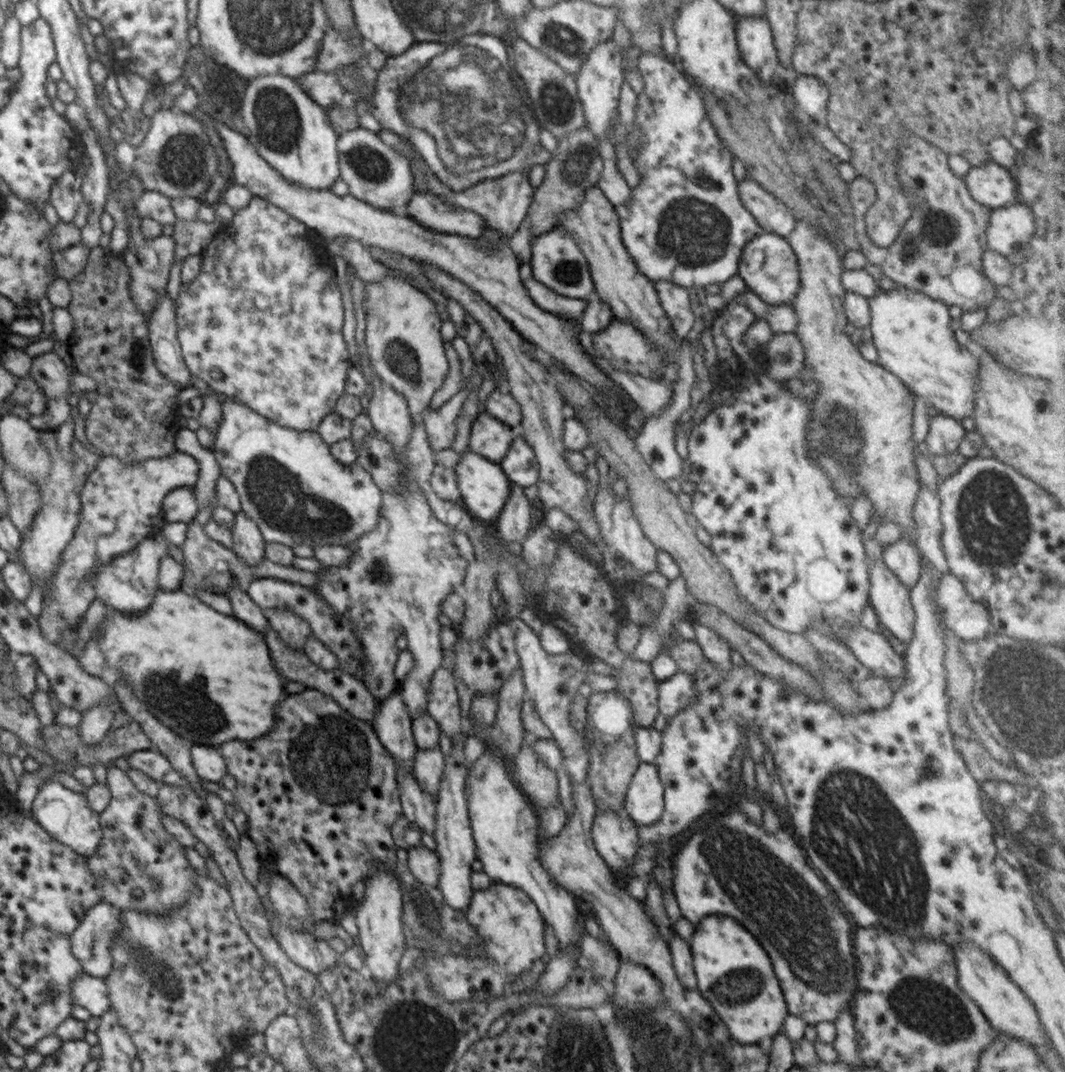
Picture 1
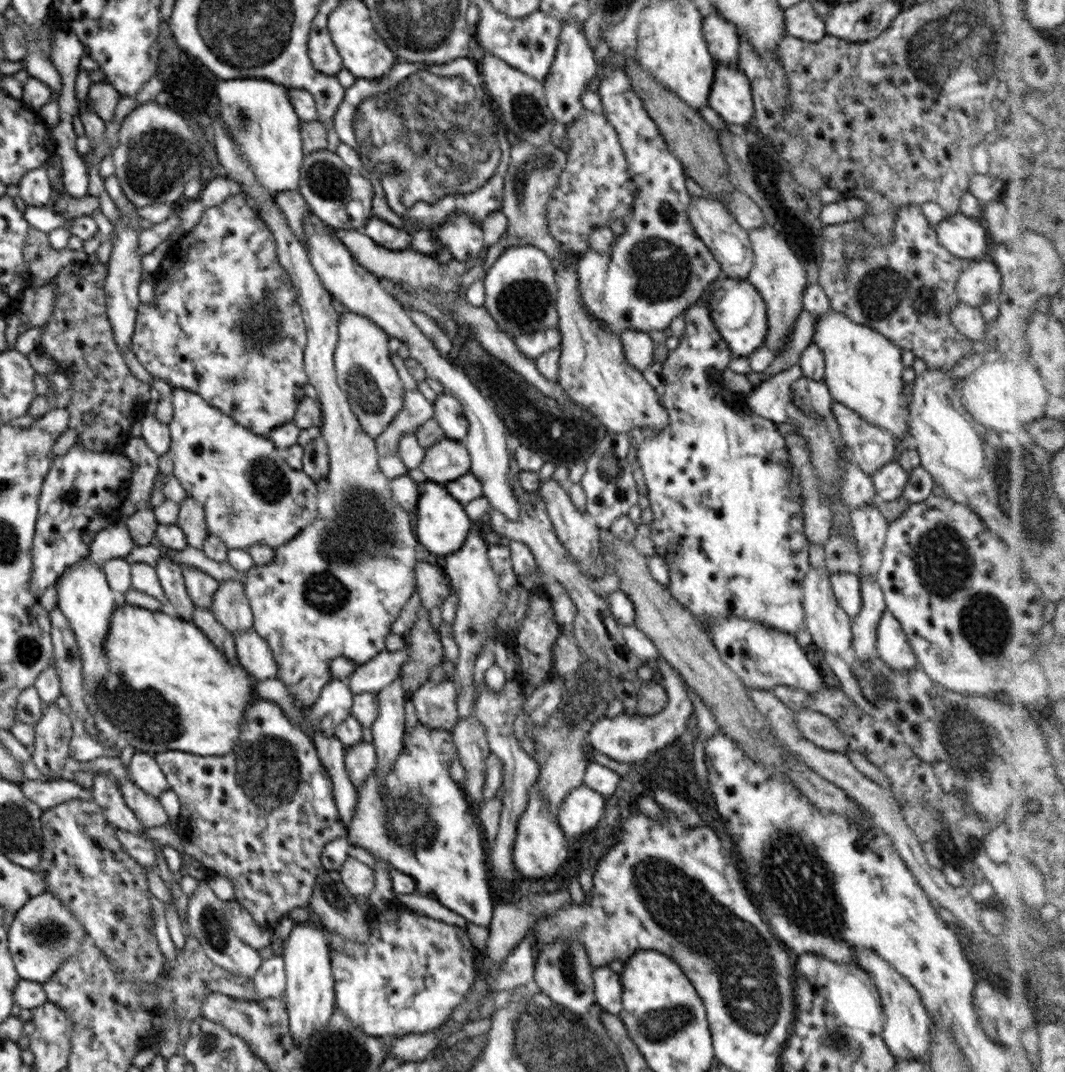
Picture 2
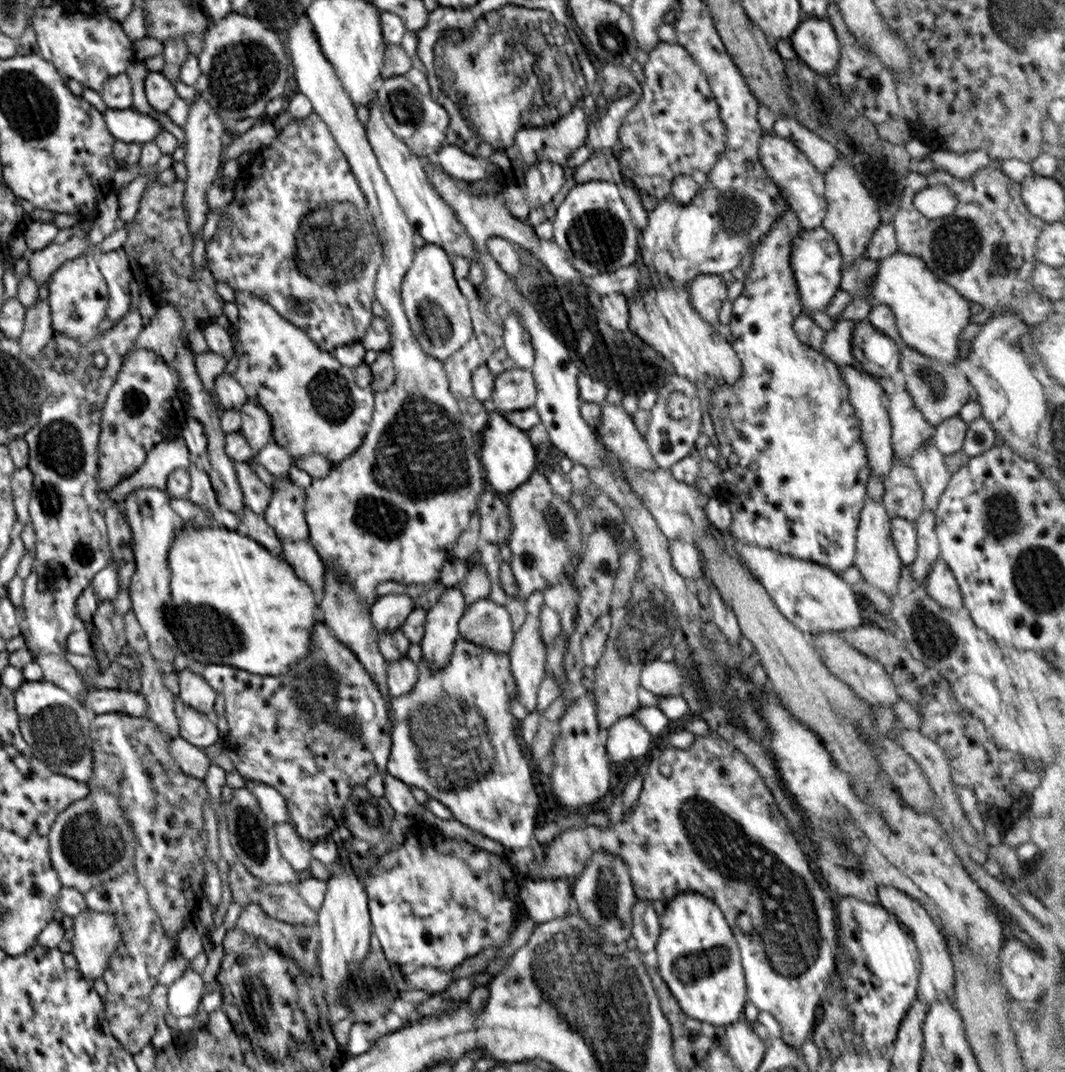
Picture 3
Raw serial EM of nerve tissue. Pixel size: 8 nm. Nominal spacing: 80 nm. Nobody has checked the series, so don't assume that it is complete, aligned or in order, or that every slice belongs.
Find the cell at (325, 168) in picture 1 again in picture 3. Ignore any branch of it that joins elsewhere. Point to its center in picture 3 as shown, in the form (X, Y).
(349, 31)

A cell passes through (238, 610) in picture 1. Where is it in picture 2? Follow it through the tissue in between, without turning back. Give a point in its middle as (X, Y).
(171, 577)

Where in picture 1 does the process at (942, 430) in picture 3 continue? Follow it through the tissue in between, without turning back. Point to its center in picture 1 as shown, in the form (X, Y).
(945, 434)

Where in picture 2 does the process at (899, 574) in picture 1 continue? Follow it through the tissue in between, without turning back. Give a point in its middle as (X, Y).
(846, 587)

